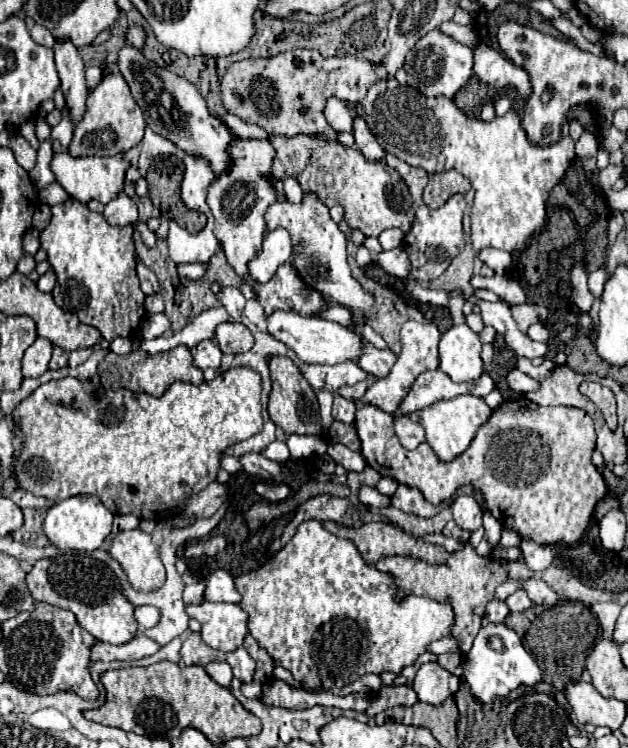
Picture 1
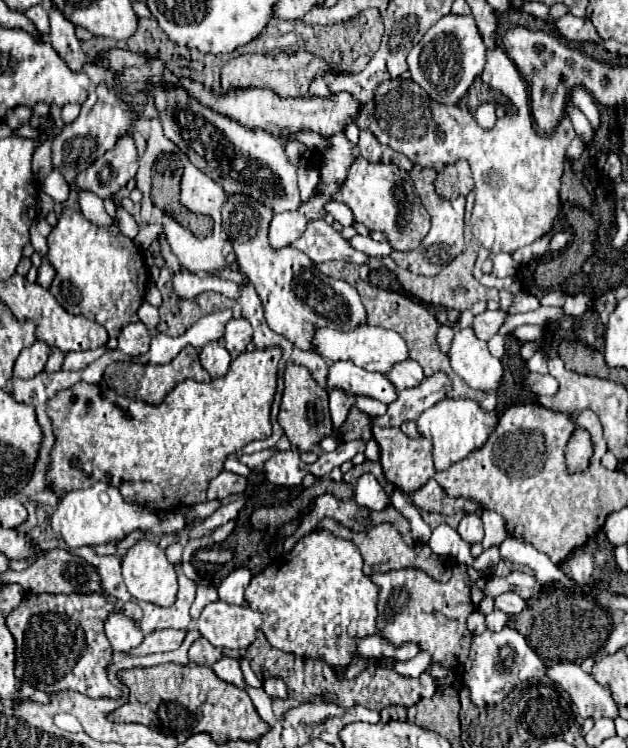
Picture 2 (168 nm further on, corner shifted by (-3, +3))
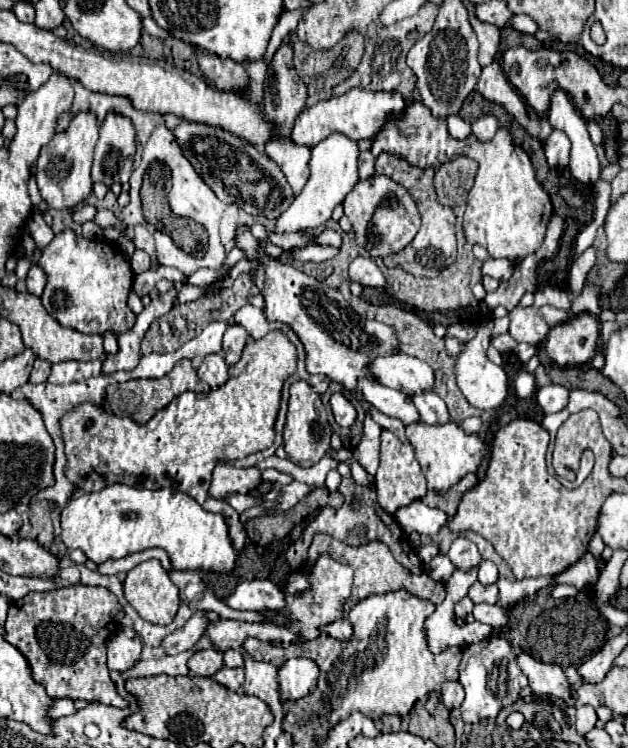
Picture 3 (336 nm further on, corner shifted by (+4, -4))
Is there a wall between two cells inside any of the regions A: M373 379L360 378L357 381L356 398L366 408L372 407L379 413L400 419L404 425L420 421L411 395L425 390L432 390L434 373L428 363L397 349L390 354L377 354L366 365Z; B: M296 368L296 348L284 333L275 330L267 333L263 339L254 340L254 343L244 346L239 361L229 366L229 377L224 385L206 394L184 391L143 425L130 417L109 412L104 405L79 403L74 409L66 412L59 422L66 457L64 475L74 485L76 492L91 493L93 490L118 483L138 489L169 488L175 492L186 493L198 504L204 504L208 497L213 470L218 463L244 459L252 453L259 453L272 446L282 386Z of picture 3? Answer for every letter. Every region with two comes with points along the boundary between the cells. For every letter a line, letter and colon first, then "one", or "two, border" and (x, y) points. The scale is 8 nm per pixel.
A: two, border (372, 379), (391, 388), (406, 392), (410, 396)
B: one

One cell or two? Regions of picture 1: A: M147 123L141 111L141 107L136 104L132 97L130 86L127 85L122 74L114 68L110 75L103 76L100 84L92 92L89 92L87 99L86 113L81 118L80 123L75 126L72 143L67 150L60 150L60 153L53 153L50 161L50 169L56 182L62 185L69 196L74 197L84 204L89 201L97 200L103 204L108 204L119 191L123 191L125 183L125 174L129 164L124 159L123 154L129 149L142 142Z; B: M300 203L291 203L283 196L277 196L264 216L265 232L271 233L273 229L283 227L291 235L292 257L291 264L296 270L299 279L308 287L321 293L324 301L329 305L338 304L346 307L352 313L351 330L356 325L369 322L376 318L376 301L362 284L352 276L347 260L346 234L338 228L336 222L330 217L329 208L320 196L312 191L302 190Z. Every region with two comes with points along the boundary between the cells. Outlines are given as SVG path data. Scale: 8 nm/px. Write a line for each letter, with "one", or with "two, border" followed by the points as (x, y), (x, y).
A: two, border (67, 149), (73, 156), (111, 156), (116, 153), (122, 154)
B: one

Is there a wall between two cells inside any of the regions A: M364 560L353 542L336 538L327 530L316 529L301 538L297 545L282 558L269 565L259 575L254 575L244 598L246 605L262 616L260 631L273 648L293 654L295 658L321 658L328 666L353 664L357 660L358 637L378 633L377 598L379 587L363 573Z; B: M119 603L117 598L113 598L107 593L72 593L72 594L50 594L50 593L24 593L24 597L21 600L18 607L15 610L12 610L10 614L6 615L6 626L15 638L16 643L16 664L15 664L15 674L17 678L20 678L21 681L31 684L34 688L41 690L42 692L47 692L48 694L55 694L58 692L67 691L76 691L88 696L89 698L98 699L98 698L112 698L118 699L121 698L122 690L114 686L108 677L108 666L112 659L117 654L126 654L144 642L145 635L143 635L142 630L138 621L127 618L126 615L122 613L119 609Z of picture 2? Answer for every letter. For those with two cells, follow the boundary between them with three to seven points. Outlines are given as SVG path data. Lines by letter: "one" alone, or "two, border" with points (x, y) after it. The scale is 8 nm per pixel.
A: one
B: two, border (118, 609), (114, 610), (103, 624), (104, 634), (111, 650), (115, 654)

